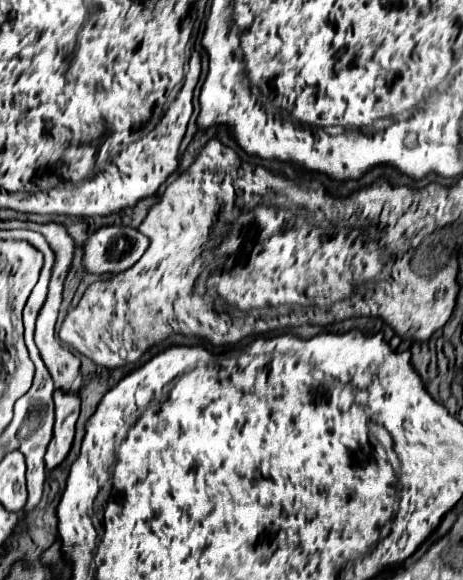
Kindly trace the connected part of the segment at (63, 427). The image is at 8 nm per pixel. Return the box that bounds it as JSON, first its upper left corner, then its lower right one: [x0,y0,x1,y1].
[45,390,79,472]

